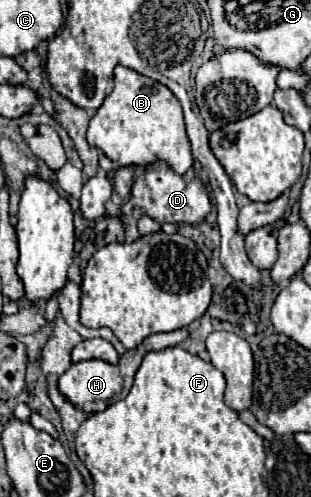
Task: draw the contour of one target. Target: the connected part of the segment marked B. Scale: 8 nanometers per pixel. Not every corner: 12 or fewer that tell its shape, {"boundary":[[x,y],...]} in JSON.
{"boundary":[[125,66],[87,142],[117,166],[193,166],[167,86]]}

